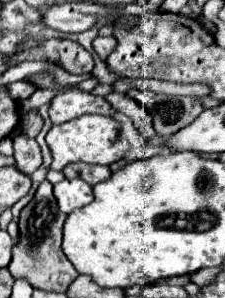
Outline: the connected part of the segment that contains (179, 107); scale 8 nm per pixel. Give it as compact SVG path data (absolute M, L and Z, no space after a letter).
M128 89L126 95L134 97L134 101L142 103L152 113L152 117L156 119L154 129L162 137L174 135L204 111L202 99L198 97L168 97L138 89Z

